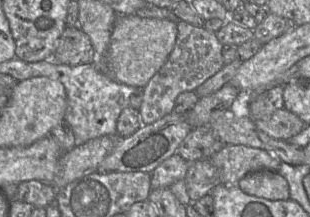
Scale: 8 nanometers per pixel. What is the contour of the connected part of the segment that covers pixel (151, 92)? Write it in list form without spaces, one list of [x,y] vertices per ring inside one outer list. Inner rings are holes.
[[[177,20],[176,26],[177,39],[172,52],[160,70],[143,87],[143,100],[138,110],[143,125],[151,124],[173,112],[175,101],[181,93],[196,91],[225,65],[223,44],[216,33],[183,20]]]

